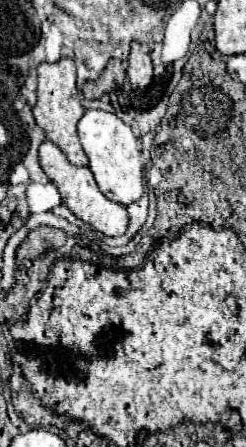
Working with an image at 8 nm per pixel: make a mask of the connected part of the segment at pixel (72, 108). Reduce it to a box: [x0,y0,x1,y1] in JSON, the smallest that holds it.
[32,58,88,166]

